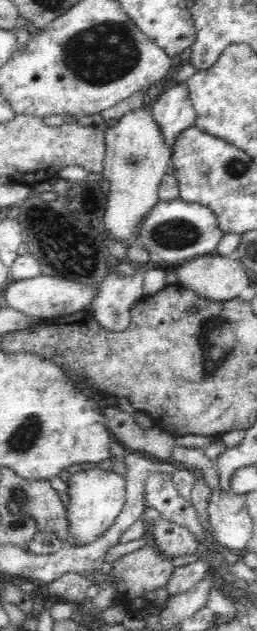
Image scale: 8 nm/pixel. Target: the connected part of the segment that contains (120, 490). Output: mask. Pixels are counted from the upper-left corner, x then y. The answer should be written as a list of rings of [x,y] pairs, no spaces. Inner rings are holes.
[[[94,468],[89,472],[78,472],[67,481],[71,502],[68,510],[67,534],[73,543],[83,546],[101,538],[119,517],[126,505],[126,480],[118,472],[107,472]]]

